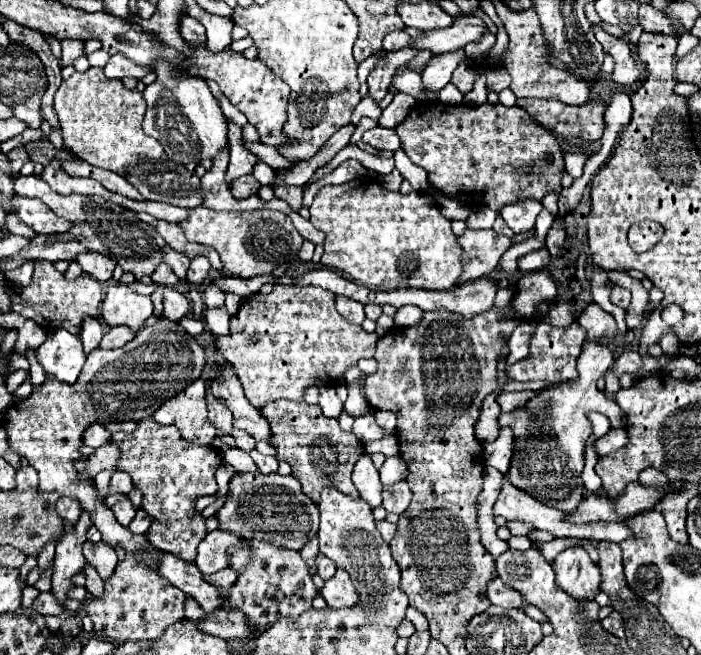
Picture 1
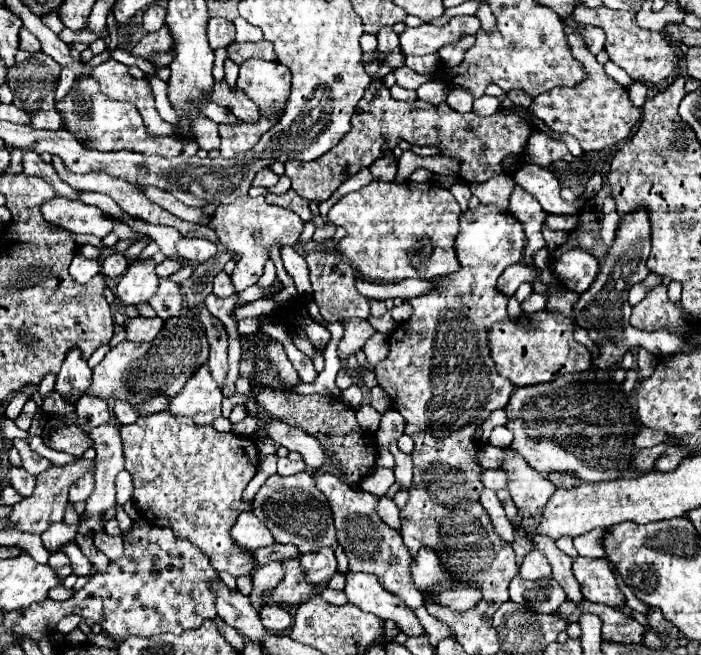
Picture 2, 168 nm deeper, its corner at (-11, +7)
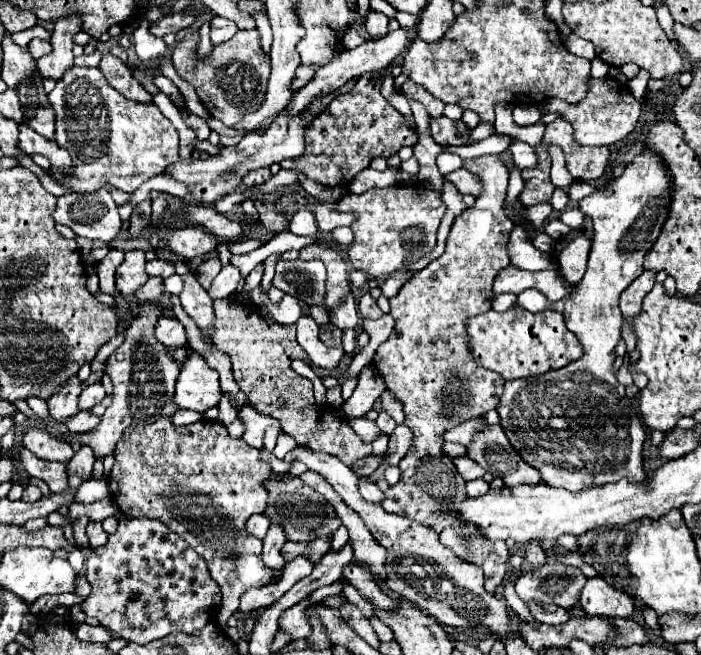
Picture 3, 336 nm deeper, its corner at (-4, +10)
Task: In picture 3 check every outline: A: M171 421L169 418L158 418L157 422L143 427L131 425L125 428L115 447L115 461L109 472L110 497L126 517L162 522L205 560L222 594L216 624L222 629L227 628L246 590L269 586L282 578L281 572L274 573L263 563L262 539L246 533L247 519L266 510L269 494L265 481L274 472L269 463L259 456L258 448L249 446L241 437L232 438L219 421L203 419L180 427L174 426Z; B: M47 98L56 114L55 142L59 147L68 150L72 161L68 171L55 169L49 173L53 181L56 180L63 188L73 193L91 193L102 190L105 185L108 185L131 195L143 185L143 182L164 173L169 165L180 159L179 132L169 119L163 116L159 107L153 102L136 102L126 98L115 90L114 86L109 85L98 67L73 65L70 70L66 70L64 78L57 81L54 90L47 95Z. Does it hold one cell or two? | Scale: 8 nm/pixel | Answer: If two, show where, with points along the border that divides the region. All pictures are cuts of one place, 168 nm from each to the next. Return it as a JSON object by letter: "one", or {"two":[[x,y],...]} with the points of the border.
{"A":"one","B":"one"}

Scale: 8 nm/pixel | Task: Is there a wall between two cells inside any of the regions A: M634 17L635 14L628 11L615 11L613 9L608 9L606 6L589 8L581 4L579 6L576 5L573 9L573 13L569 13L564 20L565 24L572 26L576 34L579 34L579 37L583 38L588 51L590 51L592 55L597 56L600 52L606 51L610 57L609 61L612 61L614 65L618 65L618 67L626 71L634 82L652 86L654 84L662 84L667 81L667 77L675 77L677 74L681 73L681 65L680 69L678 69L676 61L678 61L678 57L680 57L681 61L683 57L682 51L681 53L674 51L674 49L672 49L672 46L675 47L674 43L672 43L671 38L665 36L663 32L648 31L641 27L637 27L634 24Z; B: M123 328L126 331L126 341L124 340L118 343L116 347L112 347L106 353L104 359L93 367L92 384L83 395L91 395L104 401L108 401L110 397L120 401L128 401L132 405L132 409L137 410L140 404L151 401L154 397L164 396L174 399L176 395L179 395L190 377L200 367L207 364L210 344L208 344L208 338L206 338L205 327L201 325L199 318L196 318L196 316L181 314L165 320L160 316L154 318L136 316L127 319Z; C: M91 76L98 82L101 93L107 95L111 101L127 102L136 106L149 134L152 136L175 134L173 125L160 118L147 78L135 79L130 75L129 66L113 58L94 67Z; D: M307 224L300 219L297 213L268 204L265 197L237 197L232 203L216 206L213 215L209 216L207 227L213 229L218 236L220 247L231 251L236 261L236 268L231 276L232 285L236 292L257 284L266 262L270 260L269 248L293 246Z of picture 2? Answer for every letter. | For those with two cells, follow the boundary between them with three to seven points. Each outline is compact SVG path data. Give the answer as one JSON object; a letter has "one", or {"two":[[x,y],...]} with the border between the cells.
{"A":{"two":[[573,11],[574,18],[580,23],[599,26],[605,32],[605,50]]},"B":{"two":[[164,320],[161,329],[152,340],[126,340]]},"C":"one","D":"one"}

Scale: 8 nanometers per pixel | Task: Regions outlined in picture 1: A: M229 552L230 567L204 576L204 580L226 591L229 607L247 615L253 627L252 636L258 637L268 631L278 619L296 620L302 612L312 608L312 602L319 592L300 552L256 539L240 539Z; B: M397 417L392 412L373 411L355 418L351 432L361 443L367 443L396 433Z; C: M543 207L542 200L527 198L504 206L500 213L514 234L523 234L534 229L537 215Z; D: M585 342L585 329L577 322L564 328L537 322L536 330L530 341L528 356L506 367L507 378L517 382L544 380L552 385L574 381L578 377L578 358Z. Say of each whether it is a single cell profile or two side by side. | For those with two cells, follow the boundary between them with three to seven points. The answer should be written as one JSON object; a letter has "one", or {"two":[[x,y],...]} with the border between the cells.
{"A":{"two":[[229,567],[238,574],[238,577],[227,591]]},"B":{"two":[[373,412],[376,424],[386,434]]},"C":"one","D":"one"}

